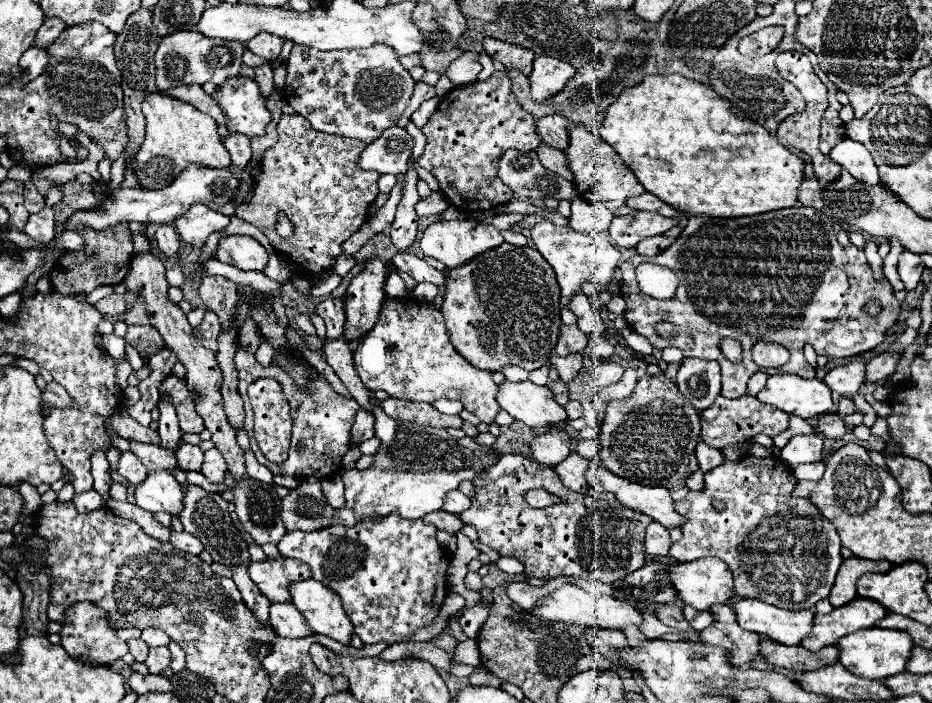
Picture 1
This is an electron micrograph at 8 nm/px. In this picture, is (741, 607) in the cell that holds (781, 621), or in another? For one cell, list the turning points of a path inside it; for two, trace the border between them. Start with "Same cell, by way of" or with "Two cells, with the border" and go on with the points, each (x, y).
Same cell, by way of (761, 616)

